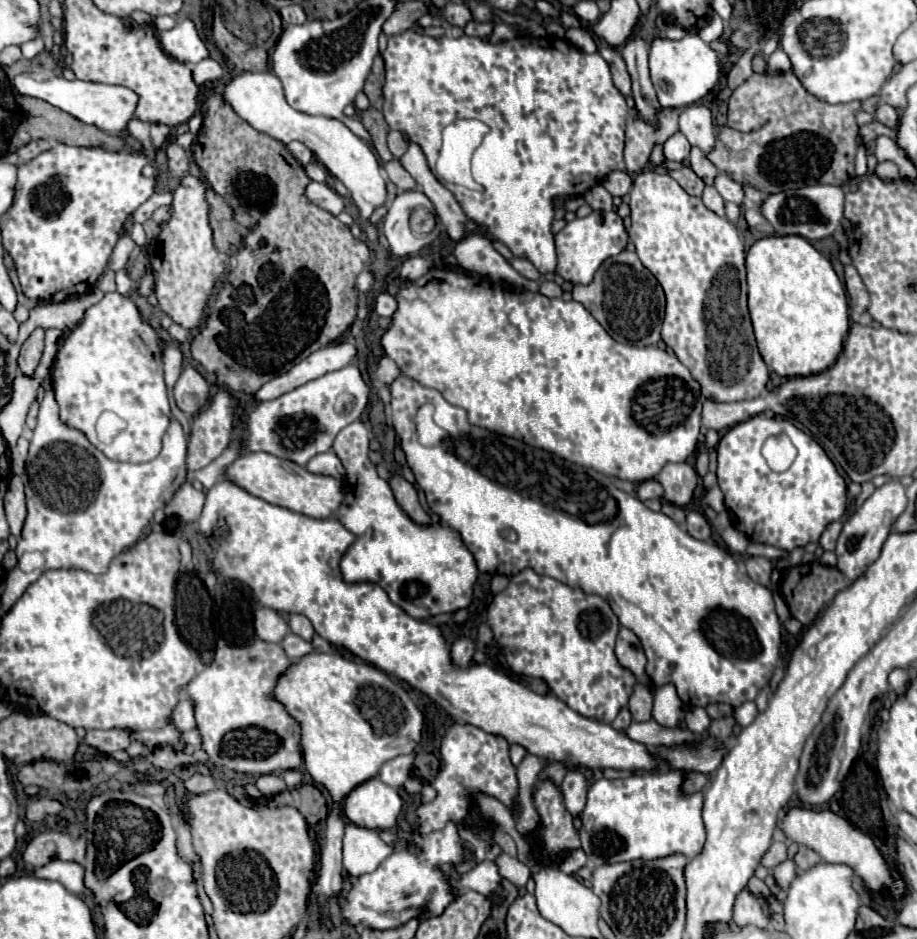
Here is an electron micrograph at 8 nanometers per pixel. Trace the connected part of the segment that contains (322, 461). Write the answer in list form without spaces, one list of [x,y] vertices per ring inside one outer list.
[[[333,452],[317,454],[315,458],[309,460],[305,470],[311,472],[311,474],[325,474],[325,476],[333,476],[333,478],[339,478],[339,480],[343,478],[343,466]]]

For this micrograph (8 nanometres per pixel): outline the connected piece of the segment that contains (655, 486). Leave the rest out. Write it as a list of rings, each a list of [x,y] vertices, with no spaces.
[[[647,480],[639,484],[637,490],[639,500],[649,500],[649,498],[663,498],[663,486],[657,480]]]

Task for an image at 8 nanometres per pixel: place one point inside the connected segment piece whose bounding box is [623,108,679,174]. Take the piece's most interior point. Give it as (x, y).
(639, 137)

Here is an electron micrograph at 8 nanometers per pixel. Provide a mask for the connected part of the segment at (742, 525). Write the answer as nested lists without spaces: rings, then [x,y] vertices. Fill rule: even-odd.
[[[753,416],[745,422],[735,424],[729,428],[723,438],[717,444],[717,482],[721,492],[725,494],[725,506],[731,516],[731,524],[741,530],[751,542],[761,542],[769,544],[781,550],[791,552],[795,546],[805,546],[809,542],[819,542],[823,530],[827,524],[839,520],[845,514],[847,508],[847,484],[837,472],[835,464],[831,458],[825,454],[825,450],[805,432],[795,428],[791,422],[775,416],[775,418],[765,418],[765,416]],[[775,434],[787,434],[797,448],[797,458],[791,464],[787,472],[773,472],[765,458],[761,456],[761,448],[769,436]]]

